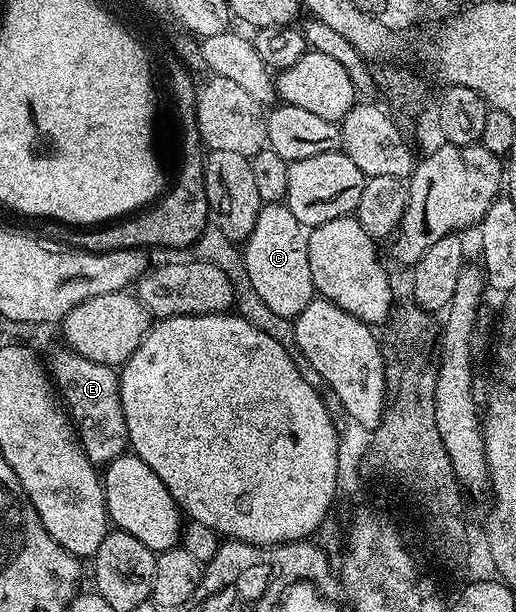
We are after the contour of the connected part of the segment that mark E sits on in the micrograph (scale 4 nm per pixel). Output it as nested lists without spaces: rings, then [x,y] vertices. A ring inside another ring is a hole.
[[[54,348],[53,358],[47,361],[52,383],[61,401],[68,406],[67,412],[72,418],[77,438],[85,448],[89,462],[98,467],[110,465],[115,458],[126,452],[129,444],[127,419],[123,419],[121,406],[121,382],[118,370],[112,365],[83,359],[83,355],[79,355],[74,349],[60,348]]]

